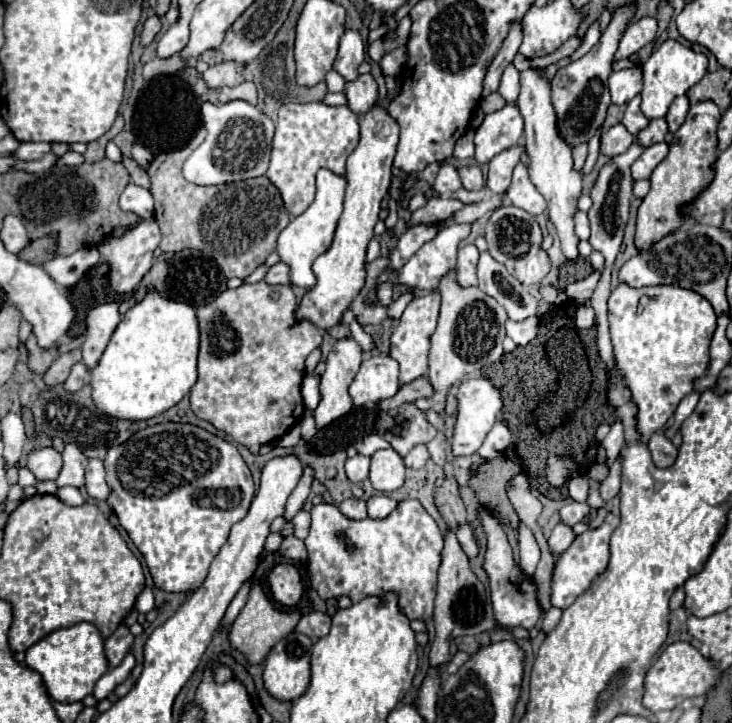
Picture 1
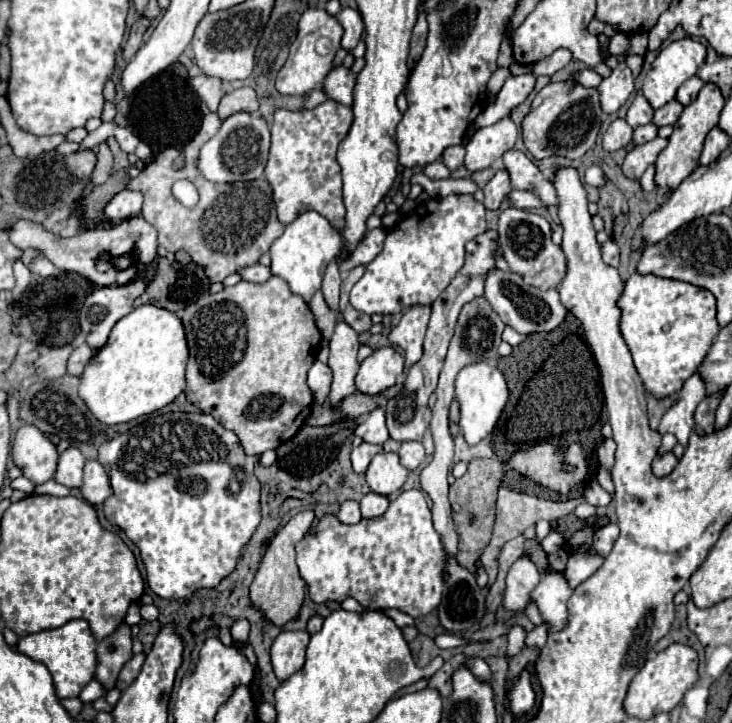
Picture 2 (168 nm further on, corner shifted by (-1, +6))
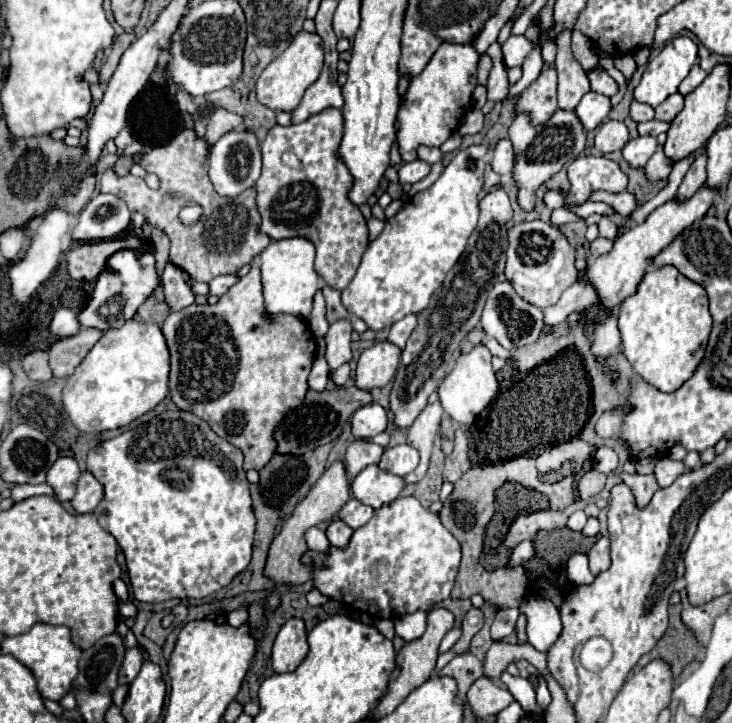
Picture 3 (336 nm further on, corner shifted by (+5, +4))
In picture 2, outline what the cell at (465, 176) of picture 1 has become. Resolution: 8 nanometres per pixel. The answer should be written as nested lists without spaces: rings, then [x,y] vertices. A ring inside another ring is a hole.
[[[449,146],[445,152],[443,152],[443,164],[449,168],[449,170],[457,170],[463,166],[463,158],[465,158],[465,148],[463,146]]]

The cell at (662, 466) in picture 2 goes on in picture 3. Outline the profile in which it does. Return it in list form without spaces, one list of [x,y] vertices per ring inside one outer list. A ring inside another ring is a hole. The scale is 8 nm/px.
[[[629,474],[629,476],[625,476],[625,478],[627,478],[627,480],[623,480],[623,482],[625,482],[625,484],[629,486],[629,490],[633,492],[635,502],[637,502],[637,506],[639,506],[639,508],[647,506],[647,504],[649,504],[649,500],[653,498],[653,494],[659,490],[657,480],[655,480],[655,476],[653,476],[653,474],[649,474],[649,476]]]

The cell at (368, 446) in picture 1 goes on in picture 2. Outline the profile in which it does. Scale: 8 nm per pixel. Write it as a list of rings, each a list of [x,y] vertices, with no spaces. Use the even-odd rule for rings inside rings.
[[[375,408],[367,418],[363,418],[355,430],[359,438],[363,438],[369,444],[383,446],[389,440],[389,432],[385,428],[385,410]]]

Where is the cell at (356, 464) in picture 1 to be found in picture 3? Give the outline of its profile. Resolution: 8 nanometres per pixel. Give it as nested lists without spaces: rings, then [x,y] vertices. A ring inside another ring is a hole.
[[[355,440],[349,448],[347,448],[347,472],[349,476],[357,476],[363,468],[367,468],[369,464],[379,464],[379,458],[383,454],[383,448],[367,442],[367,440]]]

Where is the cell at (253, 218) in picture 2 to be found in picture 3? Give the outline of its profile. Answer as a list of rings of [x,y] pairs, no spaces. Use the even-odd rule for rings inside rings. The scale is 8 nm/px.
[[[181,130],[169,144],[157,146],[145,154],[139,164],[147,172],[159,176],[161,186],[157,190],[151,190],[145,180],[133,174],[117,176],[113,170],[107,170],[99,182],[101,192],[125,200],[131,212],[141,212],[151,226],[157,226],[165,232],[171,240],[171,262],[199,282],[211,282],[215,276],[235,274],[241,266],[251,264],[251,260],[259,256],[271,242],[269,236],[259,232],[261,216],[255,204],[255,188],[249,188],[231,200],[215,192],[207,176],[209,158],[203,152],[207,148],[207,142],[197,138],[193,130]],[[185,202],[197,202],[205,208],[205,218],[201,218],[199,224],[183,226],[179,222],[179,210]]]

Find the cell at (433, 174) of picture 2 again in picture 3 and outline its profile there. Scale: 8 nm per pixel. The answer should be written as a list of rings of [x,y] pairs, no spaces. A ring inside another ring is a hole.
[[[413,160],[413,162],[405,162],[399,168],[399,182],[401,184],[415,184],[421,178],[425,178],[429,174],[431,166],[425,164],[423,160]]]

